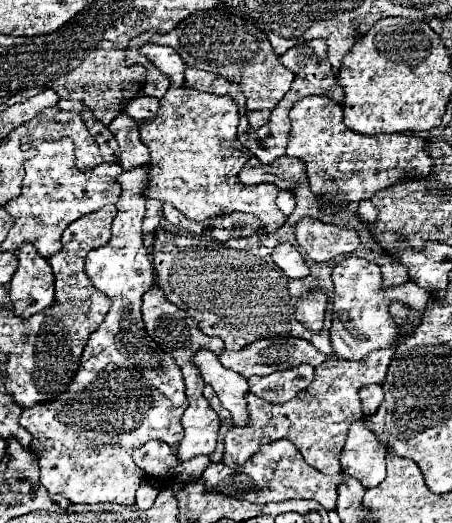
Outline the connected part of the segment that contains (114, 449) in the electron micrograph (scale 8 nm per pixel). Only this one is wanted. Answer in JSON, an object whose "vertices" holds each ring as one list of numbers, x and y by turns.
{"vertices":[[140,166,140,168,134,168,130,172,124,172,120,176,120,184,122,184,122,196,116,204,118,208,118,216,114,218,112,222,112,238,106,246,98,248,98,250,92,250,88,256,86,256,86,274,88,278,92,280,94,286,98,286,102,292,106,292,112,300,112,306,104,318,104,322,100,324,100,328,88,338,86,346,84,346,84,352,82,352,82,358,80,358,80,366,78,366,78,372,74,374,72,382,66,386,66,390,54,398,54,400,48,400,48,402,40,402,40,404,34,404,32,408,22,408,22,414,20,414,20,426,32,436,32,444,30,444,30,450,34,450,34,454,38,456,38,462,40,462,40,482,44,484,44,488,50,492,50,494,62,494,64,498,68,498,70,502,74,504,96,504,96,502,114,502,114,504,120,505,133,505,135,504,135,493,141,484,143,477,142,470,134,464,132,460,132,452,136,448,140,448,142,444,146,444,148,440,166,440,166,444,170,444,174,448,174,452,178,450,178,440,182,438,182,426,180,426,180,416,182,412,186,410,186,394,184,394,184,380,182,380,182,372,178,368,178,364,174,362,174,358,170,358,166,352,162,352,158,348,158,344,154,344,154,340,148,336,146,328,144,328,144,322,142,322,142,316,140,316,140,304,142,304,142,296,146,290,152,288,154,284,154,268,152,268,152,262,150,262,150,254,144,246,144,240,142,240,142,216,144,216,144,202,146,202,146,196,144,196,144,182,146,182,146,176,148,176,148,166]]}

